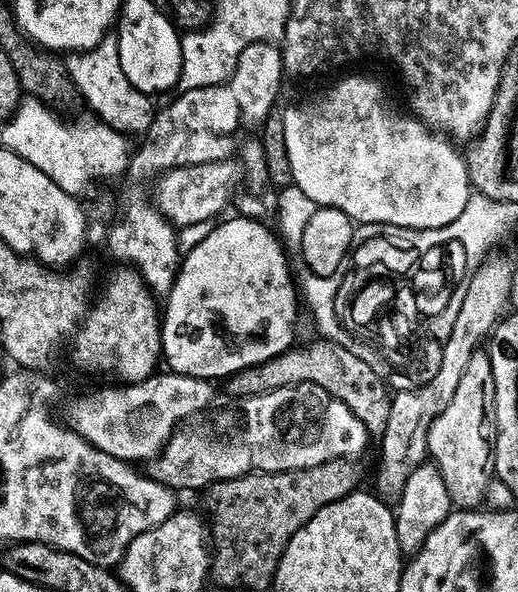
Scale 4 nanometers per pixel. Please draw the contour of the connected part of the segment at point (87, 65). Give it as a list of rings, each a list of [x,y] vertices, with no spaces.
[[[106,35],[93,49],[68,54],[65,66],[78,98],[87,102],[86,110],[105,124],[126,136],[146,134],[155,119],[154,100],[130,85],[121,70],[120,53],[117,51],[117,37]]]

